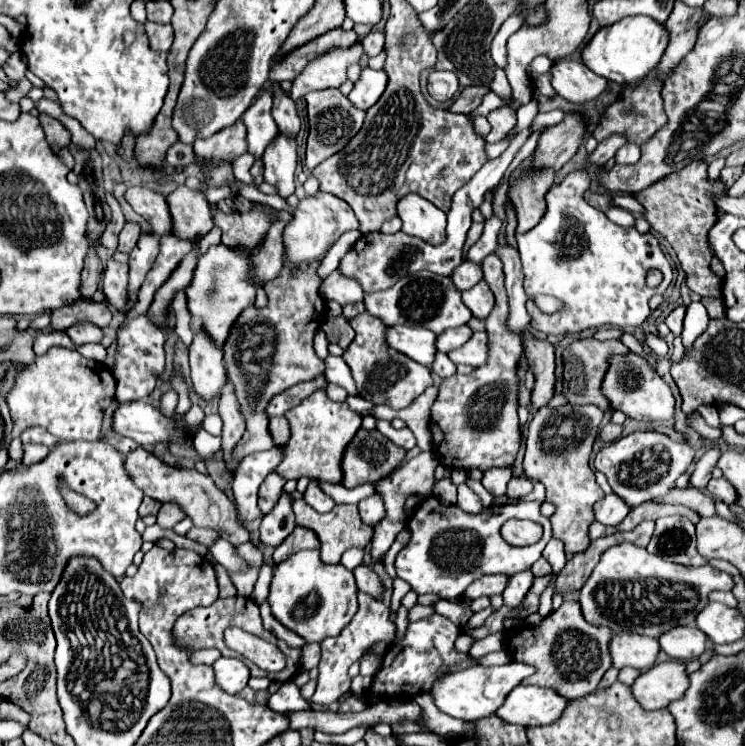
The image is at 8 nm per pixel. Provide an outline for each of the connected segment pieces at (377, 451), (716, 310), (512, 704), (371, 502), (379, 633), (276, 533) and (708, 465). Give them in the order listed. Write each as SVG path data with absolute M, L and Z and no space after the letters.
M359 429L343 457L343 485L357 487L361 483L375 483L391 475L405 455L405 449L393 445L379 431Z
M706 296L701 298L701 302L706 307L710 319L720 319L726 316L725 305L722 298Z
M521 685L507 695L507 701L497 711L497 717L505 723L515 723L523 727L551 725L563 715L567 703L569 699L559 697L559 693L549 687Z
M373 495L373 497L367 497L363 501L359 501L359 515L361 515L361 521L367 523L367 525L375 525L377 521L383 519L385 515L385 507L383 507L383 499L379 495Z
M359 591L359 611L355 613L355 617L351 619L351 623L333 639L325 639L321 643L321 663L319 663L319 673L323 673L319 677L317 683L317 691L311 699L309 709L313 707L329 707L331 703L335 703L341 695L345 695L351 689L351 677L349 677L349 667L367 651L367 647L371 647L377 641L387 641L393 643L397 633L397 627L393 621L389 621L389 607L375 601L371 595L365 595Z
M287 493L281 495L279 503L261 521L259 541L267 547L277 547L295 529L295 515L291 509L291 499Z
M711 447L711 449L695 463L695 471L693 471L693 475L691 475L691 485L695 485L697 489L705 489L705 487L707 487L707 483L709 483L709 479L711 479L711 471L713 471L713 467L715 467L719 455L721 455L721 449L719 449L719 447Z

